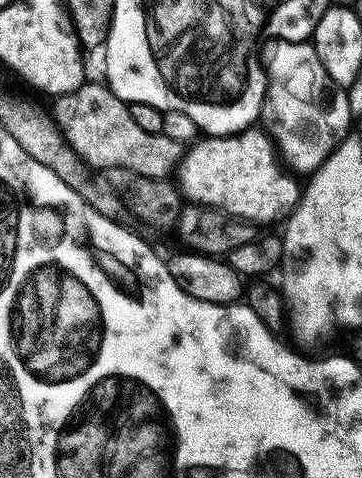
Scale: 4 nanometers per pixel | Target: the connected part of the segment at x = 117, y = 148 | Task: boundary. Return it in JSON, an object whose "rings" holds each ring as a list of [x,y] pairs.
{"rings":[[[84,82],[73,93],[60,95],[54,100],[53,119],[67,144],[96,169],[120,167],[150,179],[174,176],[184,160],[184,144],[163,134],[145,133],[145,129],[139,128],[137,121],[133,121],[130,106],[118,99],[110,87],[99,83]]]}

